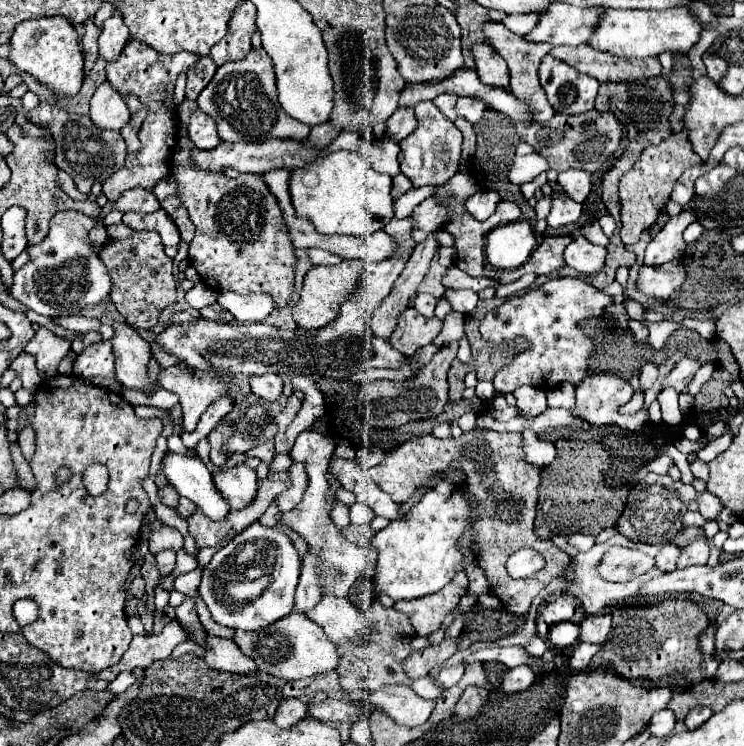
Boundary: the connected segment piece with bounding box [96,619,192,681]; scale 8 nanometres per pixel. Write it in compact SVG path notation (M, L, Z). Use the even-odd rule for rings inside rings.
M174 619L162 629L160 635L150 635L150 637L136 635L128 651L122 655L122 659L116 665L96 673L96 677L104 681L114 681L122 671L134 671L136 667L146 669L158 659L168 659L174 647L188 639L192 639L192 635L186 631L186 627L178 619Z

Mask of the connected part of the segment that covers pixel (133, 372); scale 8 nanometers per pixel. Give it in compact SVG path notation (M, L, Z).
M116 327L112 351L116 357L116 377L124 387L136 389L146 397L152 397L160 389L160 385L148 377L148 361L152 359L150 343L146 343L132 327Z

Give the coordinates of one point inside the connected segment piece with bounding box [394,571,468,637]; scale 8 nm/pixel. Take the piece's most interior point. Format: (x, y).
(426, 613)

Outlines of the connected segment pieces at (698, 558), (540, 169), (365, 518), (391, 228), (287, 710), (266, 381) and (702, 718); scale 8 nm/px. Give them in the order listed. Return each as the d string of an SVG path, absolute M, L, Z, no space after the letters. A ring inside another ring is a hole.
M702 535L698 539L694 539L690 545L686 545L682 549L682 555L678 559L678 569L684 567L692 567L692 565L706 565L710 555L710 547L708 547L708 537Z
M530 153L530 155L524 155L524 157L514 157L514 163L512 163L512 169L508 173L508 179L516 185L522 185L522 183L528 183L532 181L536 175L548 171L548 163L536 155L536 153Z
M356 501L350 507L350 519L352 519L354 525L366 525L366 523L372 521L372 517L374 517L374 511L368 505L364 505L364 503Z
M406 217L406 219L392 219L392 221L384 227L384 231L396 239L400 251L412 253L412 247L414 247L416 243L414 243L412 237L410 237L410 217Z
M282 699L274 715L274 721L280 727L292 727L304 717L306 717L306 703L302 703L300 699Z
M274 373L262 375L262 377L252 377L250 387L258 399L266 399L266 401L278 401L282 395L282 379Z
M694 707L694 709L688 713L688 717L684 719L684 723L686 723L688 729L698 729L698 727L700 727L702 723L706 723L710 717L712 717L712 709L708 709L708 707Z

